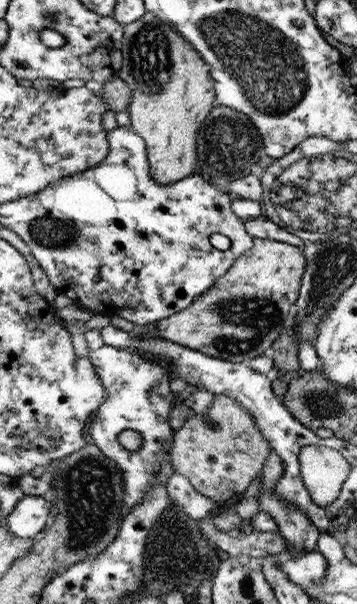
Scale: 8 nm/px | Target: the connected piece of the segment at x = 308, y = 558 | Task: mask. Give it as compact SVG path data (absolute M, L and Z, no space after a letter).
M321 552L305 553L298 557L284 553L280 556L280 566L284 574L298 586L320 583L328 572L327 558Z

